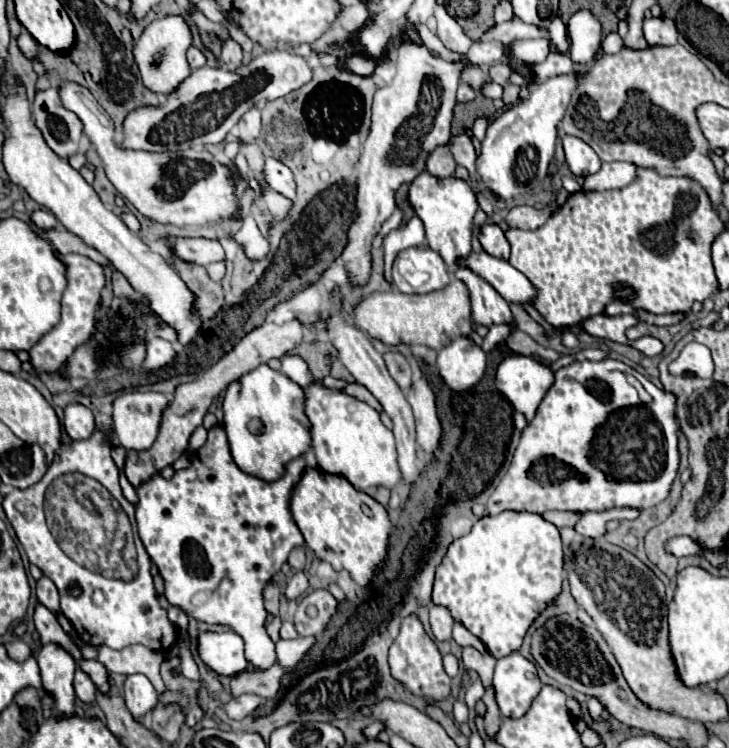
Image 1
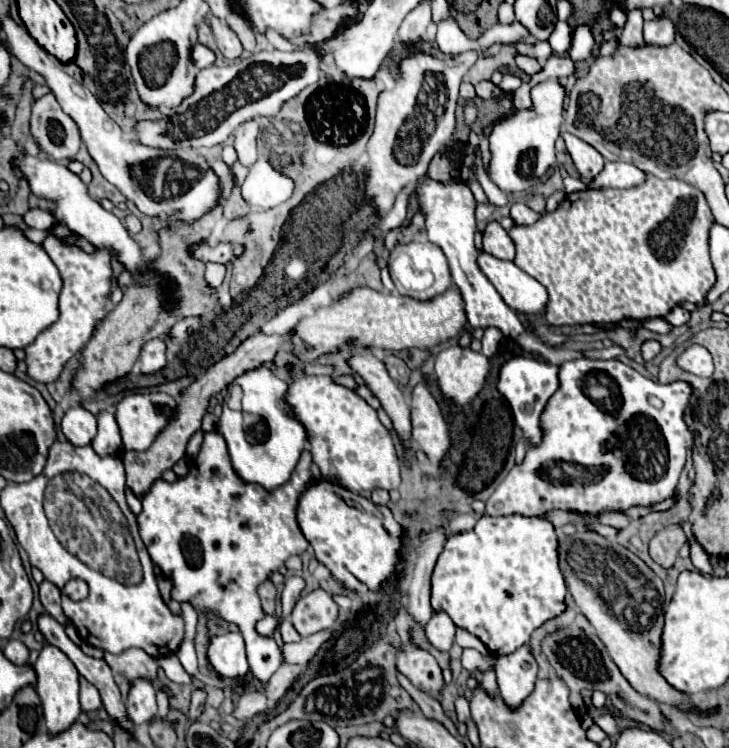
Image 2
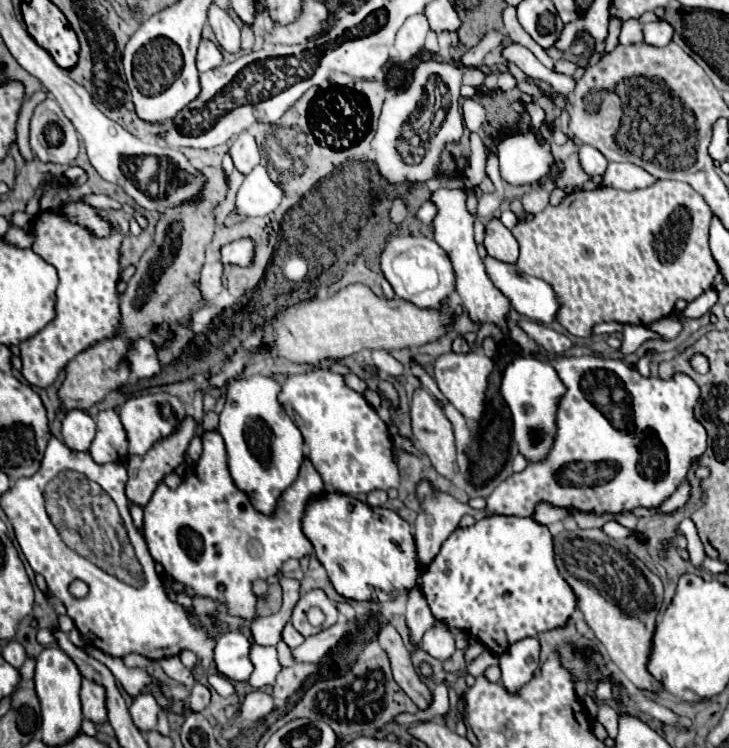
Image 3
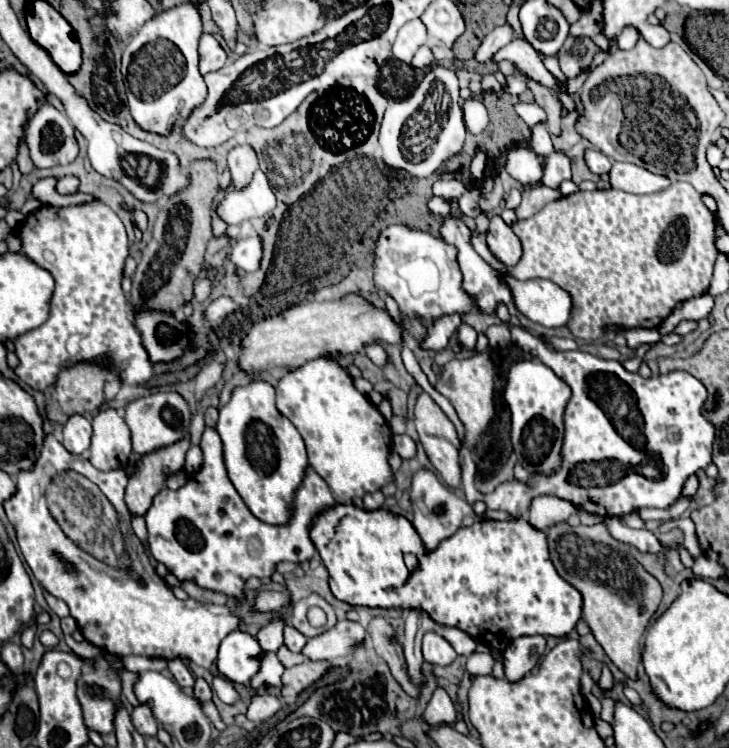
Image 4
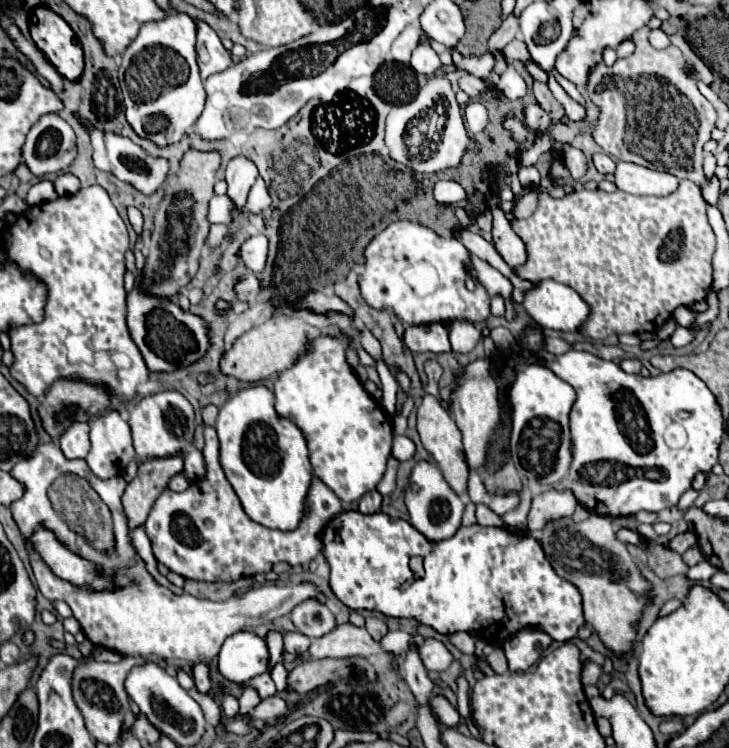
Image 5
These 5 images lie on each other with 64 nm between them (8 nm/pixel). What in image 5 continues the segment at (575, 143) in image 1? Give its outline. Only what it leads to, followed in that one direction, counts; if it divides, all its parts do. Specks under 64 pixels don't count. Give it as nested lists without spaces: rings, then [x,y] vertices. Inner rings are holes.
[[[594,154],[592,162],[598,168],[598,172],[602,172],[602,174],[612,174],[616,170],[616,162],[608,154]]]

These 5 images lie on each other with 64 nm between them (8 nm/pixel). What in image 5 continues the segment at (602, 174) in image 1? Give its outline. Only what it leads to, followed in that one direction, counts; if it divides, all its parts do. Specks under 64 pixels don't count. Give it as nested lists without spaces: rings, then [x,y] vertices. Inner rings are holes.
[[[618,162],[614,176],[616,176],[616,186],[628,194],[668,196],[676,192],[680,184],[680,180],[670,172],[650,170],[632,162]]]

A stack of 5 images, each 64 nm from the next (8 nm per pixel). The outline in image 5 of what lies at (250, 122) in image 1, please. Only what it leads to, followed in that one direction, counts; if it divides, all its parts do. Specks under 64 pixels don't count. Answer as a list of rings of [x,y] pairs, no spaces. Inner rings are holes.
[[[244,156],[230,160],[230,164],[226,168],[226,184],[228,184],[226,194],[234,202],[234,214],[232,214],[232,222],[228,226],[230,234],[240,232],[240,216],[242,216],[248,192],[254,186],[256,178],[258,178],[258,170],[250,160],[246,160]]]

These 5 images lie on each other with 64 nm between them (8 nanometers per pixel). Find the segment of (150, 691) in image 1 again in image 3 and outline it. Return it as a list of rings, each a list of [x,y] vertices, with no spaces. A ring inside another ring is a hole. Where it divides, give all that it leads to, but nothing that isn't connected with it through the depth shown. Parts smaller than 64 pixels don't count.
[[[140,694],[130,706],[130,716],[132,716],[138,730],[142,730],[142,732],[154,730],[156,720],[158,720],[158,704],[156,704],[156,700],[152,696]]]

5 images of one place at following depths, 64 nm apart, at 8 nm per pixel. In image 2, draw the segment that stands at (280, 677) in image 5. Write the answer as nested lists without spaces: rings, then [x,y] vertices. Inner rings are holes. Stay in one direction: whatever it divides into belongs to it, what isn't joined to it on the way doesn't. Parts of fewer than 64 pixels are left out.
[[[216,430],[206,432],[204,444],[202,444],[200,454],[195,461],[190,472],[184,478],[178,478],[174,484],[168,484],[162,478],[152,484],[150,492],[142,498],[142,514],[138,516],[140,536],[148,548],[148,554],[152,556],[154,564],[158,564],[162,568],[162,572],[174,582],[174,588],[172,588],[174,600],[178,600],[178,602],[188,600],[198,612],[218,610],[218,614],[224,620],[238,624],[240,634],[244,636],[244,642],[246,642],[246,654],[248,654],[252,678],[260,684],[264,684],[280,668],[282,660],[280,660],[280,650],[278,650],[276,642],[262,638],[254,630],[254,624],[260,618],[264,618],[264,610],[260,606],[256,586],[260,582],[264,582],[272,572],[280,570],[290,556],[302,554],[310,546],[308,540],[304,540],[304,534],[300,532],[300,526],[296,520],[296,510],[298,510],[300,496],[306,492],[306,488],[310,488],[316,482],[312,468],[310,468],[312,456],[308,450],[304,450],[300,456],[300,462],[292,474],[292,480],[288,484],[276,488],[276,492],[264,492],[258,484],[244,484],[234,474],[224,436],[220,436],[220,432],[216,432]]]

